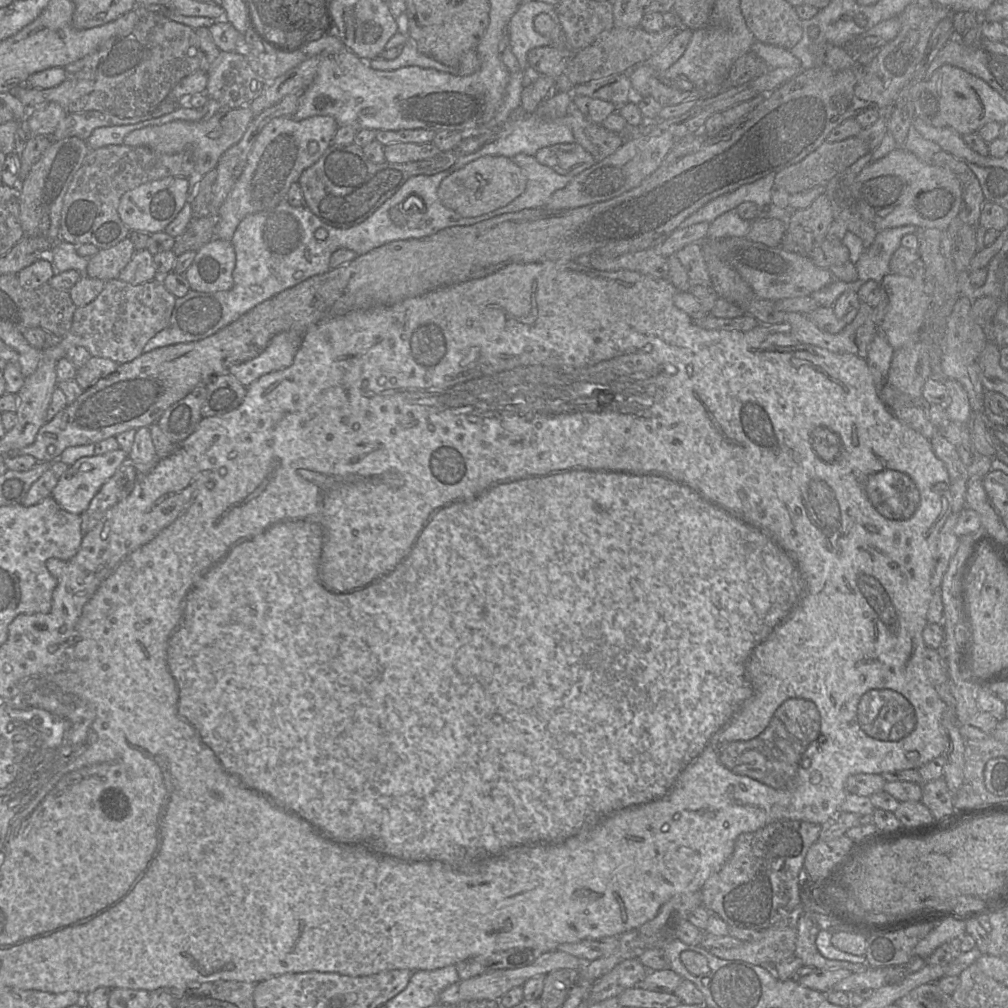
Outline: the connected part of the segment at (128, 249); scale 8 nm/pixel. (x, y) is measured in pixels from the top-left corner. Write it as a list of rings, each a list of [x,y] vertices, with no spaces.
[[[129,238],[111,248],[100,249],[96,255],[88,259],[87,276],[104,281],[118,279],[135,251],[136,248]]]

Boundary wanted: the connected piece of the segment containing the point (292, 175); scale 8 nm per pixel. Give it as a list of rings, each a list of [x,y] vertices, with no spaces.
[[[285,116],[269,121],[256,137],[242,174],[218,212],[216,237],[231,241],[246,216],[271,210],[287,201],[291,185],[298,183],[302,172],[329,147],[338,127],[332,116],[312,116],[300,121]]]

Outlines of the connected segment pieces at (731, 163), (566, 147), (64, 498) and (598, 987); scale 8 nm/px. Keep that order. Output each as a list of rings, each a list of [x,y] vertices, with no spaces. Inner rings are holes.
[[[917,2],[909,4],[899,15],[901,22],[901,29],[898,35],[884,46],[879,49],[878,54],[871,60],[870,63],[863,65],[859,69],[845,69],[845,70],[834,70],[825,65],[819,65],[813,68],[802,69],[797,75],[789,79],[787,82],[773,90],[772,92],[765,95],[764,100],[756,108],[754,108],[746,116],[742,117],[732,126],[724,128],[720,133],[715,136],[709,136],[705,133],[704,129],[700,132],[687,135],[685,137],[679,138],[675,141],[673,147],[667,153],[666,157],[662,161],[661,165],[654,171],[651,175],[645,178],[637,187],[617,196],[612,199],[598,202],[594,204],[589,204],[586,206],[581,206],[572,209],[564,210],[551,210],[547,207],[541,208],[529,208],[523,209],[514,213],[506,213],[494,218],[491,218],[486,221],[482,221],[470,226],[453,226],[440,230],[439,232],[419,239],[407,239],[407,240],[396,240],[384,245],[381,245],[377,248],[370,250],[369,252],[357,256],[351,262],[339,266],[337,268],[330,269],[324,274],[317,276],[312,276],[307,280],[288,288],[272,298],[262,302],[261,304],[254,307],[251,311],[247,312],[241,316],[235,322],[229,324],[225,328],[216,332],[215,334],[193,342],[178,343],[169,346],[164,346],[151,350],[149,352],[144,352],[134,360],[119,365],[117,370],[107,377],[101,378],[94,385],[84,390],[84,392],[73,402],[69,403],[63,410],[58,412],[50,420],[47,420],[46,423],[39,429],[35,441],[33,444],[21,448],[14,449],[9,451],[6,456],[8,457],[17,457],[22,455],[31,455],[37,459],[38,462],[53,462],[55,460],[60,460],[59,457],[62,452],[73,446],[82,446],[89,444],[96,444],[102,440],[105,440],[110,437],[116,437],[118,434],[125,432],[127,430],[137,430],[141,427],[149,427],[152,424],[158,423],[161,416],[164,412],[174,403],[180,401],[185,396],[187,396],[193,389],[198,386],[205,386],[207,382],[218,374],[228,373],[229,368],[232,365],[239,364],[248,360],[251,360],[257,357],[269,344],[271,339],[284,331],[296,331],[300,334],[315,325],[316,323],[340,317],[346,315],[352,311],[365,311],[371,310],[378,307],[388,307],[402,302],[405,299],[413,298],[417,296],[424,295],[435,289],[462,283],[472,279],[478,279],[490,275],[503,266],[509,263],[533,263],[533,262],[544,262],[544,261],[556,261],[556,262],[566,262],[569,260],[576,260],[580,255],[583,254],[599,254],[602,256],[608,257],[617,257],[625,253],[633,253],[648,248],[657,248],[668,236],[670,236],[680,225],[691,214],[696,212],[702,206],[704,206],[709,201],[715,199],[716,197],[723,195],[725,193],[733,192],[742,185],[753,183],[770,173],[777,173],[782,169],[796,164],[804,159],[808,154],[815,151],[820,147],[823,142],[827,140],[828,135],[831,131],[840,125],[843,121],[849,118],[855,118],[858,114],[862,113],[867,109],[878,109],[883,111],[889,104],[891,104],[900,91],[905,87],[905,85],[911,80],[912,76],[916,72],[918,65],[923,60],[927,45],[929,43],[930,37],[935,30],[938,23],[946,18],[950,17],[952,14],[951,9],[941,6],[941,4],[933,3],[931,7],[921,7]]]
[[[577,142],[546,146],[534,156],[538,162],[547,165],[560,175],[576,176],[593,166],[597,161]]]
[[[119,448],[102,455],[78,459],[63,472],[52,491],[52,497],[66,511],[81,515],[127,455]]]
[[[637,958],[624,960],[592,983],[590,1002],[618,997],[624,990],[637,986],[648,972]]]

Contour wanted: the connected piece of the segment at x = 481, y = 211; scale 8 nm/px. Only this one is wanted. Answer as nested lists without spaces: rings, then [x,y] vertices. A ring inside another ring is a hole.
[[[486,155],[449,173],[438,188],[438,197],[445,207],[462,217],[478,217],[508,205],[524,193],[527,183],[526,173],[512,159]]]

